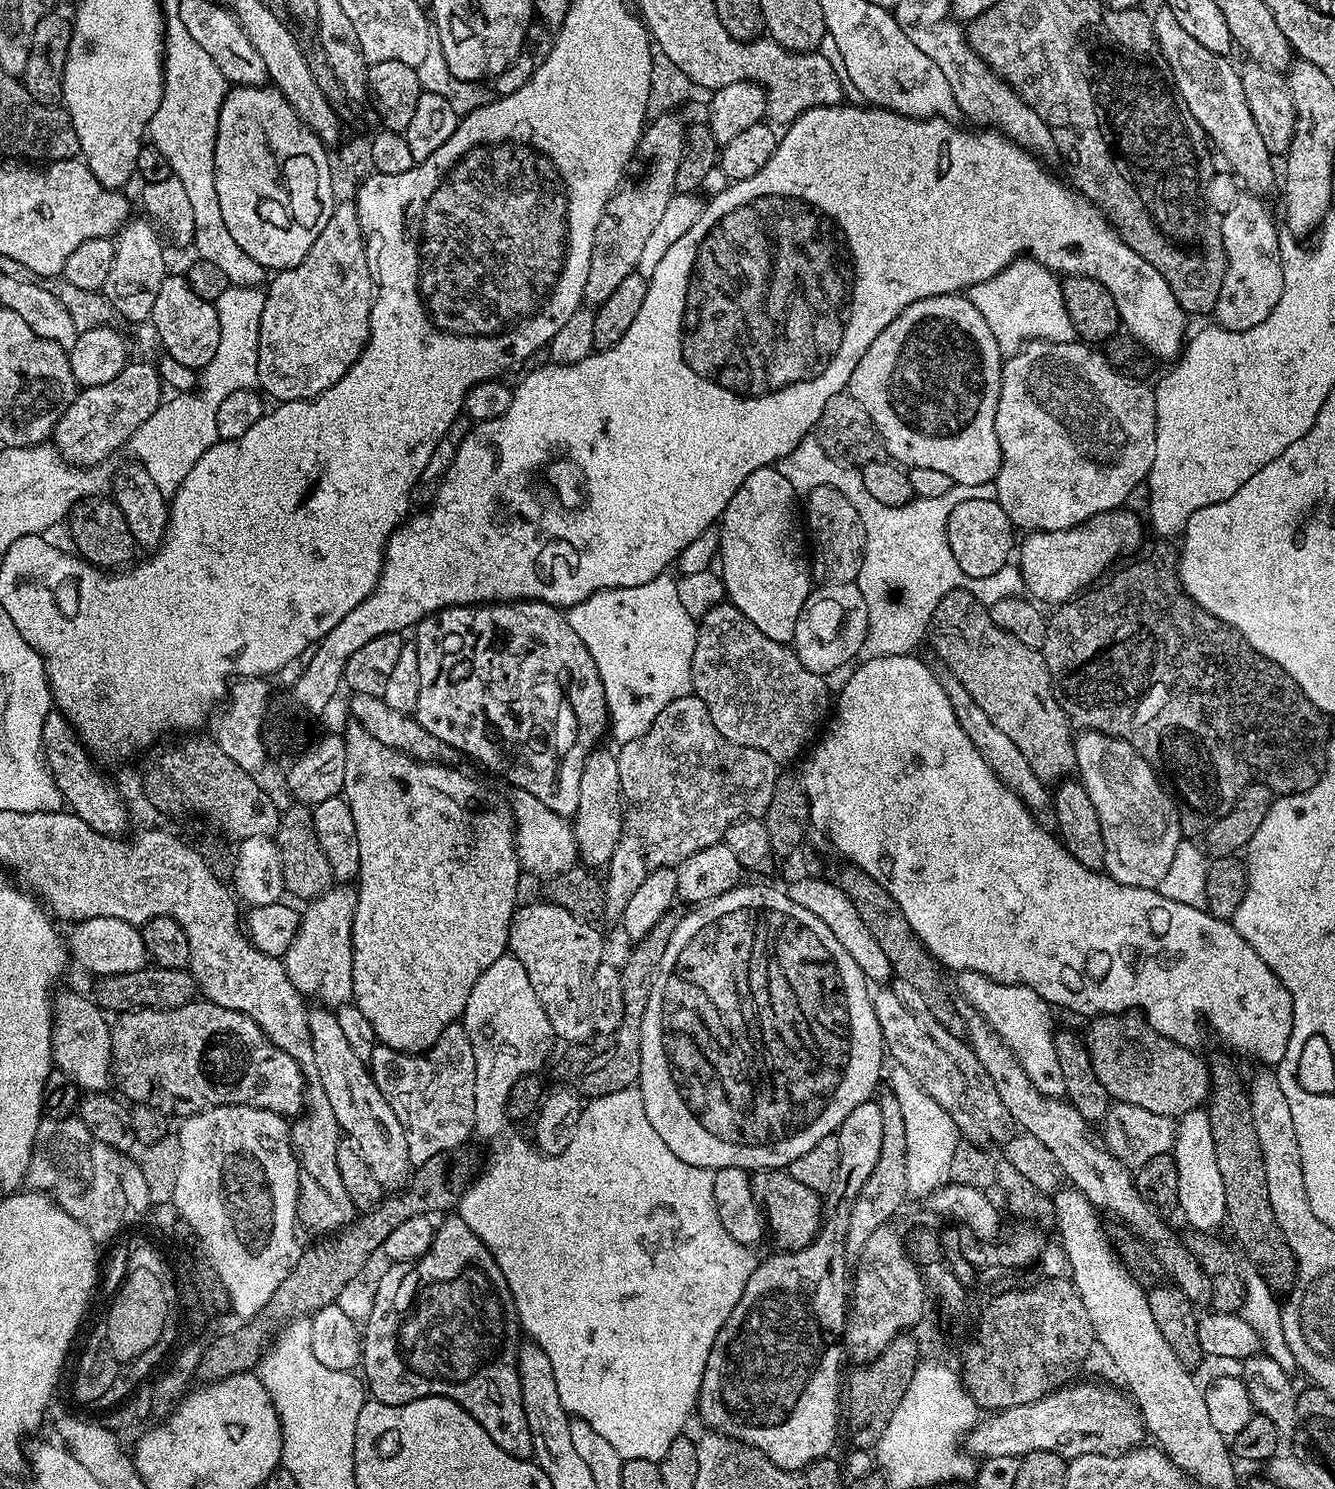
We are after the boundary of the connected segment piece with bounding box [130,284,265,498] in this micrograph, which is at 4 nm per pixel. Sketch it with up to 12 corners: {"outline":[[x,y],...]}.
{"outline":[[263,287],[214,301],[218,350],[165,399],[133,457],[171,498],[220,440],[218,406],[260,383]]}

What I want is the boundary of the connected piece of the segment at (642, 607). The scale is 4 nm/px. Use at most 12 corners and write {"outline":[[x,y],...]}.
{"outline":[[676,580],[567,609],[608,708],[692,668],[698,620]]}

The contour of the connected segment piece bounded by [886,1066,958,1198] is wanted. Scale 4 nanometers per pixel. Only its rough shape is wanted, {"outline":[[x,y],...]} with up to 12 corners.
{"outline":[[900,1067],[886,1076],[906,1122],[909,1197],[949,1183],[954,1119]]}

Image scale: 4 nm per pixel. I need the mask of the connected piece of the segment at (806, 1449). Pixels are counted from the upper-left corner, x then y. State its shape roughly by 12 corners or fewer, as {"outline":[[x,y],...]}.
{"outline":[[835,1133],[816,1236],[757,1263],[718,1330],[704,1428],[799,1473],[842,1412],[844,1235],[882,1150]]}

